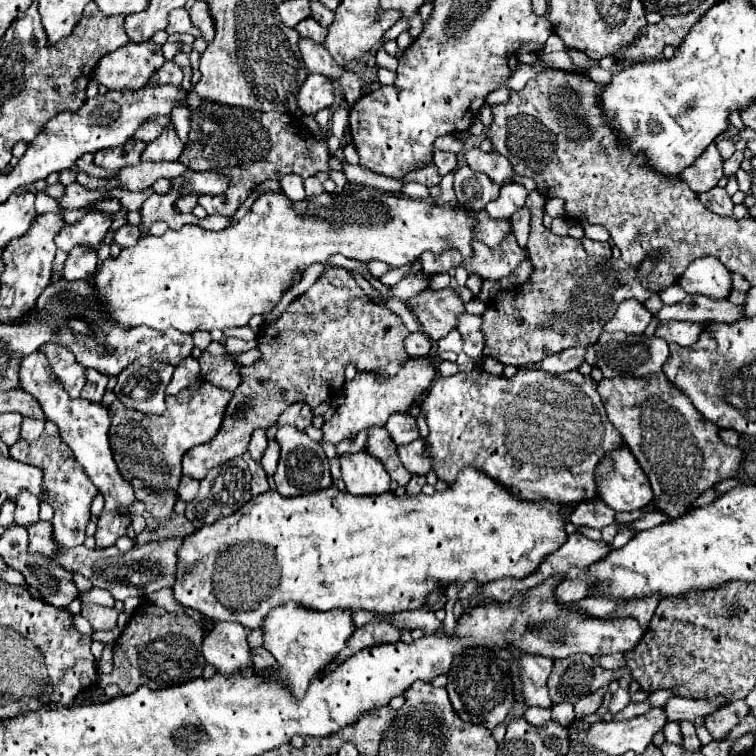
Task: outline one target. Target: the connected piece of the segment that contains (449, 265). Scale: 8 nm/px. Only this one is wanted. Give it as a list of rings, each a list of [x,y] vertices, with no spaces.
[[[445,249],[441,255],[435,255],[431,251],[425,251],[421,255],[421,267],[423,271],[435,275],[435,273],[449,273],[463,261],[461,253],[457,249]]]

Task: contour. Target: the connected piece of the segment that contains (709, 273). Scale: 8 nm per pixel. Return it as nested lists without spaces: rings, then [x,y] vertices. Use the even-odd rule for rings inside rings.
[[[703,257],[695,259],[687,271],[679,277],[679,285],[685,293],[699,293],[711,299],[725,299],[731,291],[731,273],[719,259]]]

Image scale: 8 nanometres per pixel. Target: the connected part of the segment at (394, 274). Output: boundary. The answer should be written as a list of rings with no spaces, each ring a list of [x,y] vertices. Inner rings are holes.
[[[409,263],[404,266],[391,269],[389,272],[380,277],[379,280],[383,284],[393,287],[411,272],[411,267],[412,264]]]

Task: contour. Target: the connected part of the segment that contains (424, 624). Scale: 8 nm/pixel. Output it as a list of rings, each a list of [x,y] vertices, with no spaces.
[[[423,609],[395,613],[393,623],[407,629],[423,629],[425,635],[433,635],[443,627],[443,621],[439,621],[433,611],[423,611]]]

